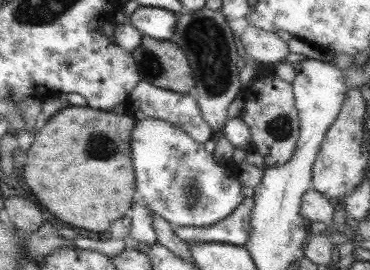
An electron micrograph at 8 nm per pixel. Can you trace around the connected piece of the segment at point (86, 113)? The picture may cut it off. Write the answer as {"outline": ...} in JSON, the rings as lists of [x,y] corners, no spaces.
{"outline":[[[72,106],[59,110],[45,127],[35,132],[35,141],[27,150],[23,167],[23,179],[30,192],[39,197],[38,205],[51,211],[59,221],[74,228],[107,232],[113,221],[122,219],[131,212],[135,197],[136,180],[132,165],[131,133],[135,120],[129,114],[115,114],[89,106]]]}

